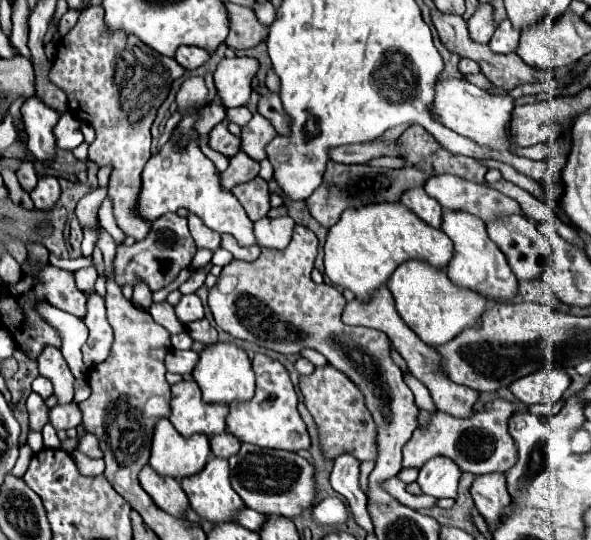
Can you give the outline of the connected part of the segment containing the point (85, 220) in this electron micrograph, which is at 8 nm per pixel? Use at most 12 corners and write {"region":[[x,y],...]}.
{"region":[[106,187],[84,195],[76,205],[82,231],[82,255],[92,255],[98,211],[106,199]]}

